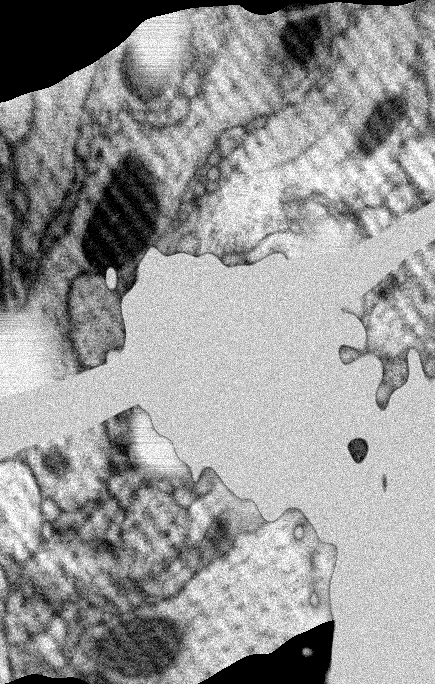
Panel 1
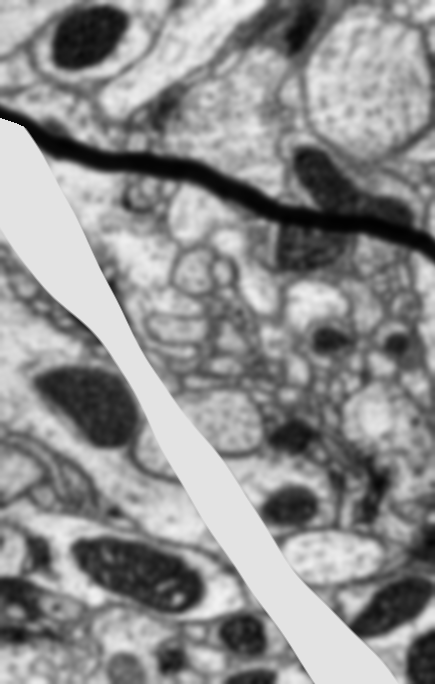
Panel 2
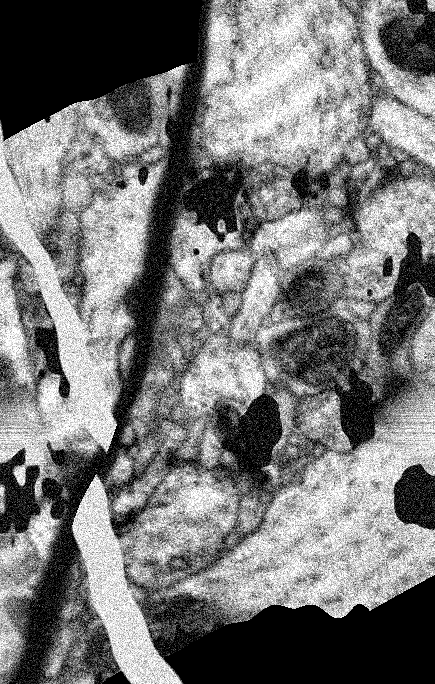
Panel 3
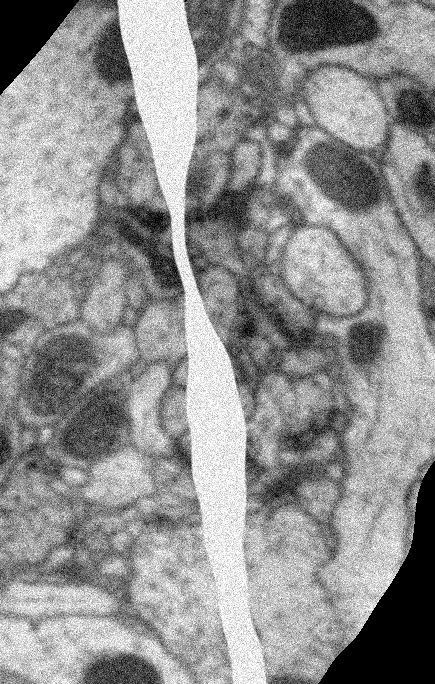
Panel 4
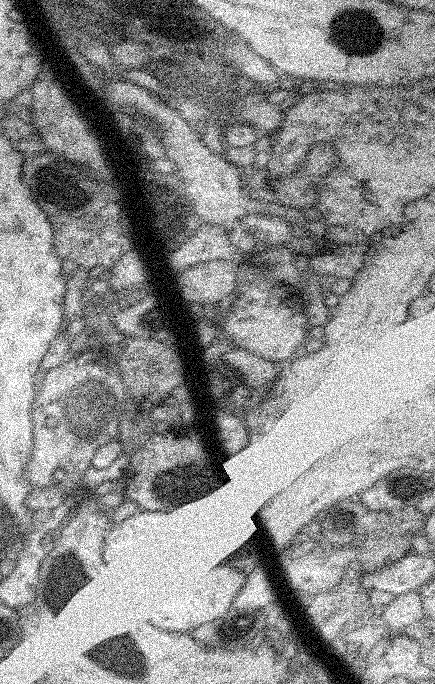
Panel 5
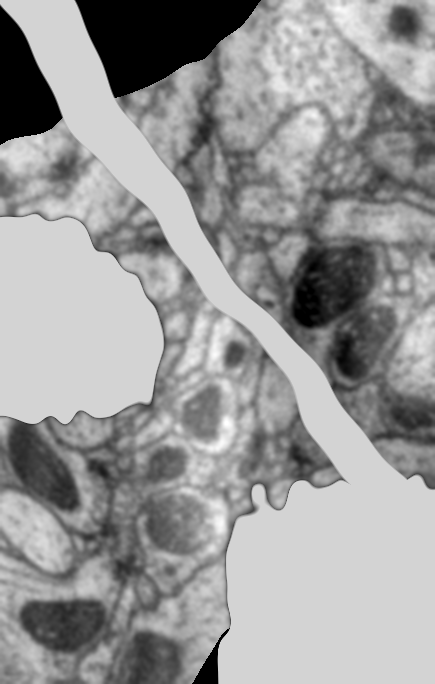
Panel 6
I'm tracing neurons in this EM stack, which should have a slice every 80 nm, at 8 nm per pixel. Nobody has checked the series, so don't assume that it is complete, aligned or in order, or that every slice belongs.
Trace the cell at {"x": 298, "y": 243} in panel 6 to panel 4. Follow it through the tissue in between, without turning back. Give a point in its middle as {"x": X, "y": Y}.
{"x": 145, "y": 392}

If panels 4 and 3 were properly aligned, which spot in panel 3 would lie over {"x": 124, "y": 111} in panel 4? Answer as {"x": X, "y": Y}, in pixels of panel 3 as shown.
{"x": 192, "y": 571}

